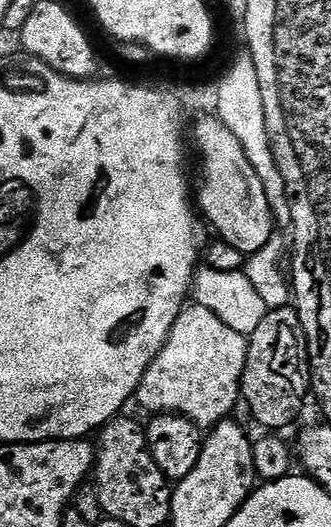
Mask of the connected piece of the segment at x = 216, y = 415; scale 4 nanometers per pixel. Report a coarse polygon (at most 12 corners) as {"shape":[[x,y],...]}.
{"shape":[[185,305],[135,405],[213,428],[241,401],[248,338]]}

